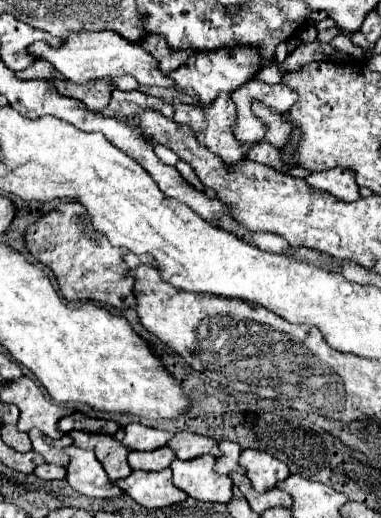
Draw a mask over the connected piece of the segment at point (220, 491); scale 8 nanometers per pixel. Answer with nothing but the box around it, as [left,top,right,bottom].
[173,456,233,502]

